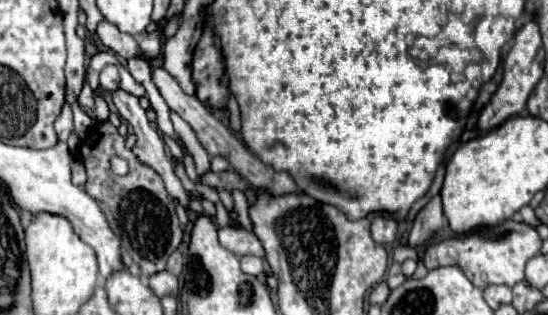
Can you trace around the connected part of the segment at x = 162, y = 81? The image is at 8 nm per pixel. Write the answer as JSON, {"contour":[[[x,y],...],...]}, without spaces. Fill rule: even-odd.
{"contour":[[[155,68],[155,70],[153,70],[153,82],[155,82],[155,86],[159,88],[161,96],[165,98],[165,102],[169,104],[169,108],[171,108],[173,112],[177,112],[177,114],[195,130],[199,144],[209,152],[209,156],[223,156],[223,158],[227,158],[229,164],[231,164],[231,168],[233,168],[237,174],[241,174],[251,186],[267,188],[271,194],[299,192],[299,188],[295,186],[293,178],[291,178],[287,172],[277,172],[277,170],[273,170],[271,166],[265,166],[257,156],[253,156],[253,154],[245,148],[245,144],[237,138],[235,132],[231,132],[231,130],[229,130],[209,108],[205,108],[195,96],[187,96],[187,94],[179,88],[177,80],[175,80],[173,76],[169,76],[163,68]]]}

